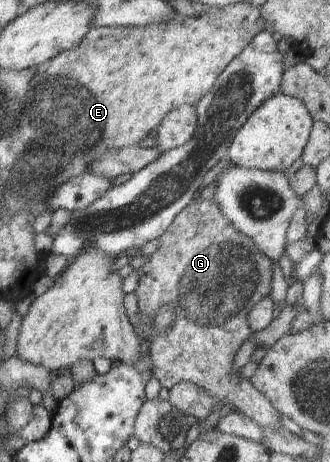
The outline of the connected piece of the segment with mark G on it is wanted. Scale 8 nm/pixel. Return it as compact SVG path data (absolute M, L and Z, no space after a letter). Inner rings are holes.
M196 197L180 213L175 215L170 227L160 237L161 245L150 261L139 271L136 297L139 297L139 313L131 322L140 339L148 346L153 366L153 375L161 387L173 388L181 381L191 381L201 387L216 403L225 403L227 408L247 415L261 428L279 430L282 427L277 409L252 385L250 380L240 376L241 368L234 369L234 359L240 346L251 337L249 311L271 293L272 261L262 253L251 237L241 234L219 207L211 200ZM168 304L175 311L175 320L166 332L154 332L151 327L156 310Z

